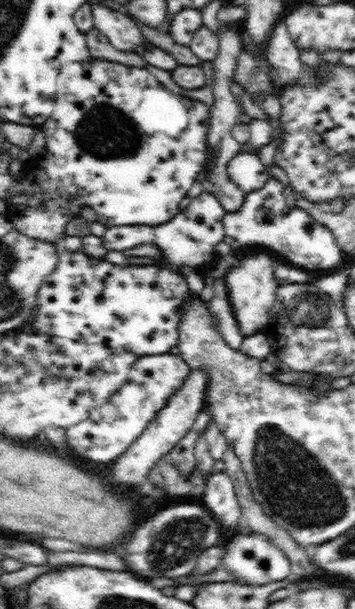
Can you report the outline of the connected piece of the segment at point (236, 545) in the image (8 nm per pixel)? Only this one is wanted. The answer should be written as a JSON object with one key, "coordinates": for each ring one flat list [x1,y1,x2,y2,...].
{"coordinates":[[251,532,248,535,238,535,230,541,223,543,225,555,220,563,220,567,230,572,236,578,232,583,248,586,259,586,284,580,290,575,291,566,288,557,258,532]]}

